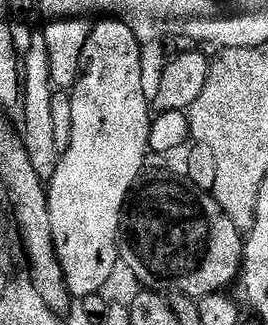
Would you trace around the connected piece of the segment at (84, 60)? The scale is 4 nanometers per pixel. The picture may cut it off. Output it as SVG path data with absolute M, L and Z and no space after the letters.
M103 17L100 18L98 22L100 23L97 24L88 35L86 32L85 38L81 43L79 70L77 72L75 86L70 88L69 91L71 96L71 136L69 137L66 147L62 148L61 154L58 156L57 162L50 172L50 175L52 174L51 183L49 179L49 182L46 184L47 225L51 230L51 241L55 246L55 260L59 262L59 267L63 271L63 283L67 287L68 296L71 297L75 297L75 295L79 295L78 297L86 297L100 292L103 289L101 287L106 283L107 278L110 277L111 270L114 269L115 263L117 267L119 220L125 210L125 204L128 202L133 188L140 182L138 179L139 174L143 171L143 158L148 158L149 155L147 149L147 129L151 125L152 116L150 114L147 115L147 107L149 111L148 96L147 99L143 96L143 55L139 52L141 41L135 36L133 31L129 29L129 25L125 25L121 19Z

